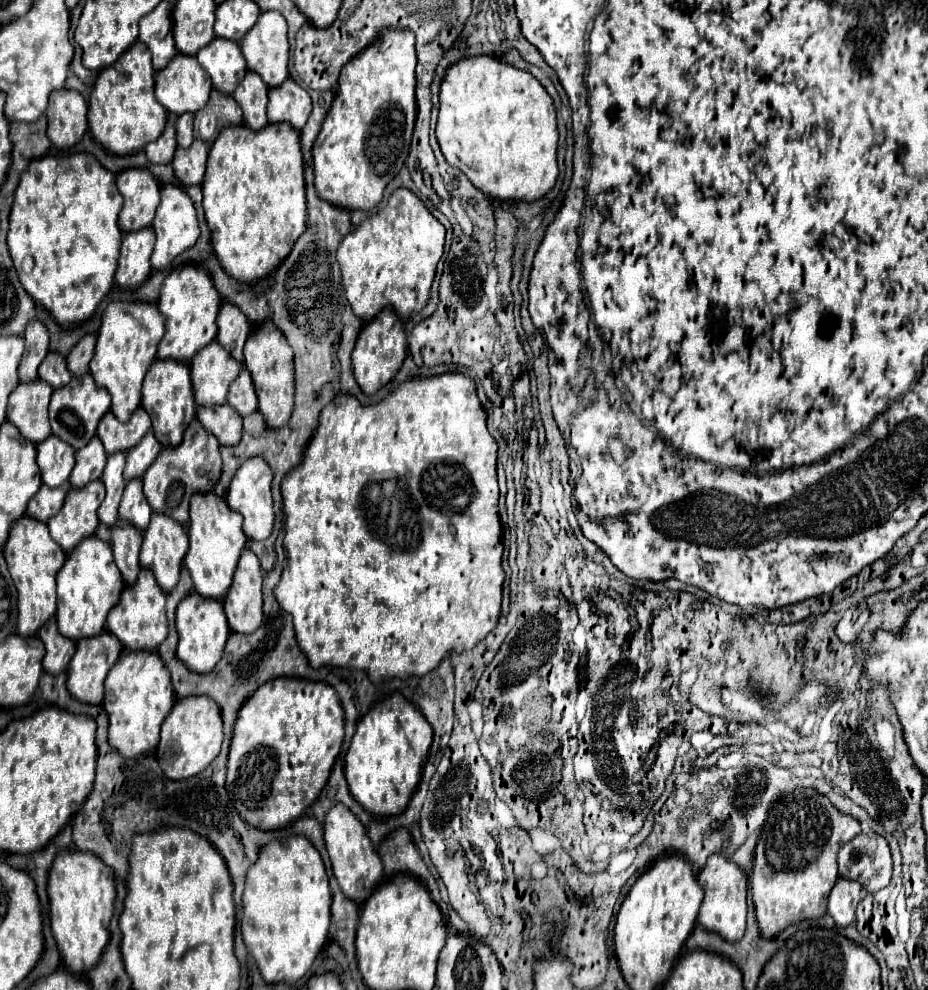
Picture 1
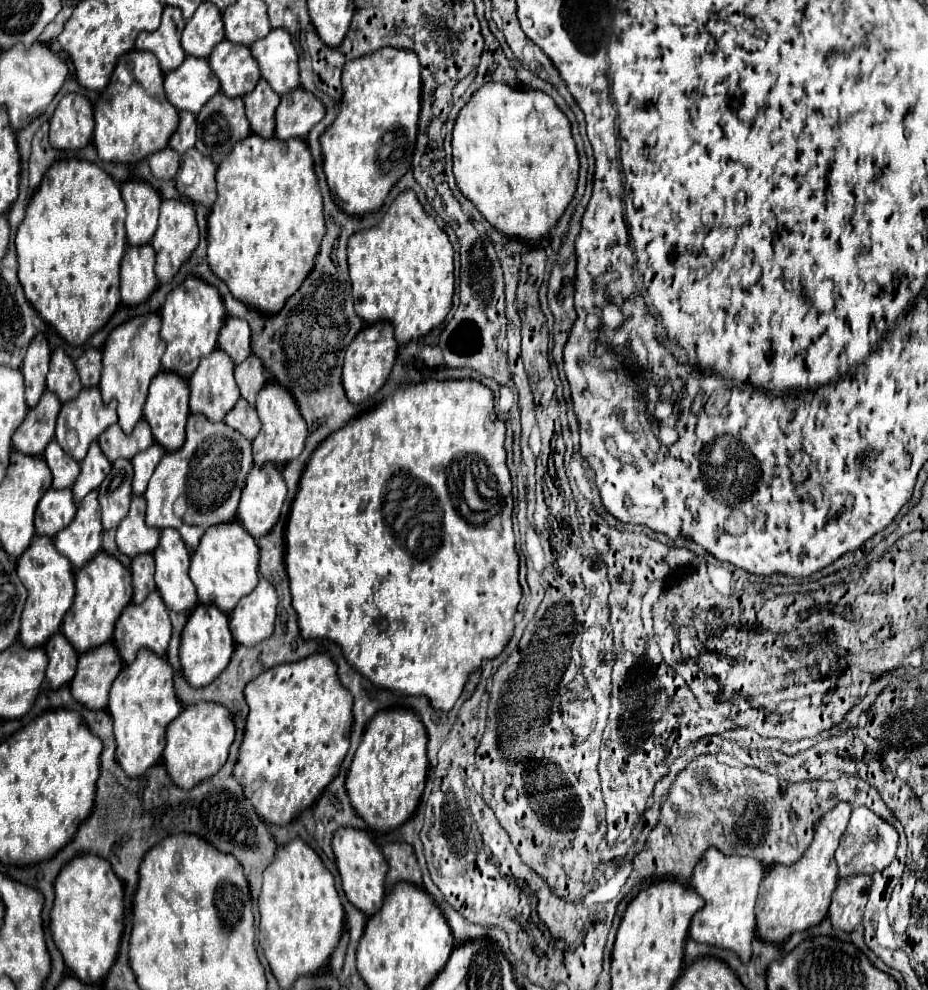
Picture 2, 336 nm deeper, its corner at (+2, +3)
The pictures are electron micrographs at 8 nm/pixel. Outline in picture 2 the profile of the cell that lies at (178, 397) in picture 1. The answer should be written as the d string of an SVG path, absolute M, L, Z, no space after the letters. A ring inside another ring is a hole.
M159 371L153 377L153 385L149 385L149 397L145 401L143 419L151 425L153 437L167 451L177 451L185 443L185 423L189 417L189 385L183 377L169 371Z

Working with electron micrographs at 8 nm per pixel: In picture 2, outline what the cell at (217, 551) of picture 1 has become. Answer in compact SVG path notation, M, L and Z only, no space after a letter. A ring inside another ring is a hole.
M241 523L215 525L201 537L201 545L191 553L191 581L197 589L199 601L205 605L215 605L223 613L231 613L237 601L249 595L259 579L259 547L255 539L243 529Z

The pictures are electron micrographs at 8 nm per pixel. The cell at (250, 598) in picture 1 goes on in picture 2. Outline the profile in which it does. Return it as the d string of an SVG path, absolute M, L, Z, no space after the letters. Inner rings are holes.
M259 579L253 593L241 597L239 605L229 615L229 625L235 641L239 645L253 647L259 641L271 637L277 603L279 599L273 585L265 579Z

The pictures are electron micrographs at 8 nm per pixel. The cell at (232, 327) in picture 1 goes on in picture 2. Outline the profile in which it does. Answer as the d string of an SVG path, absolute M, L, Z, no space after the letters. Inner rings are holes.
M229 317L221 329L221 337L217 341L217 347L225 351L235 365L245 361L251 355L251 329L245 319Z

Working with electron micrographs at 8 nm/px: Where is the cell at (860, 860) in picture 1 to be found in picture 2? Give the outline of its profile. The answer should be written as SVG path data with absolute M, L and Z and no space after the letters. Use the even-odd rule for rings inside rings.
M855 807L849 819L849 825L841 837L841 843L835 851L835 861L839 865L839 877L849 875L873 875L875 871L883 871L895 857L897 851L897 831L893 825L877 817L867 807Z

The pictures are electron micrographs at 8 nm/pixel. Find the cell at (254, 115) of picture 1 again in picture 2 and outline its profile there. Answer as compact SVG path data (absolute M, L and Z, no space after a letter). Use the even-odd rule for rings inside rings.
M261 79L257 87L245 97L245 111L251 123L251 131L261 137L273 137L275 133L275 109L279 105L279 95L269 89L269 83Z

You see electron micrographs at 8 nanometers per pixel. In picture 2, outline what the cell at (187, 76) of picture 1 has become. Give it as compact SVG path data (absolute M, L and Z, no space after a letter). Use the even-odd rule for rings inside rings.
M187 57L175 71L165 75L165 95L167 99L179 109L179 111L191 111L191 113L199 113L203 109L203 105L219 91L219 81L215 77L215 73L209 69L207 59L199 59L199 57Z

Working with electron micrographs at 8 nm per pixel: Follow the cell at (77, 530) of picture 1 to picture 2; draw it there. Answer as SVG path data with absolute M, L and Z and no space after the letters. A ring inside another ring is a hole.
M93 491L77 505L71 525L57 533L53 541L57 551L71 561L73 569L81 569L81 565L87 565L99 553L101 535L101 507L97 501L97 491Z

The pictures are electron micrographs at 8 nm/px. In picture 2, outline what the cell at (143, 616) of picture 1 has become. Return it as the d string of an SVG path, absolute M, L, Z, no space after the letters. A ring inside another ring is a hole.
M157 591L149 593L149 597L141 603L129 603L125 607L125 611L121 613L117 625L115 625L115 637L113 637L113 645L117 645L117 651L121 653L121 659L129 665L135 661L135 655L139 649L151 649L157 655L165 655L167 645L171 639L171 621L169 621L169 611L165 607L165 603L161 601L161 595Z

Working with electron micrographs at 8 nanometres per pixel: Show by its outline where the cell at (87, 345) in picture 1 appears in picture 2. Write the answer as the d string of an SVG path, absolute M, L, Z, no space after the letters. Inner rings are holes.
M87 349L77 361L77 371L81 375L83 387L97 387L99 375L101 375L101 351L99 349Z

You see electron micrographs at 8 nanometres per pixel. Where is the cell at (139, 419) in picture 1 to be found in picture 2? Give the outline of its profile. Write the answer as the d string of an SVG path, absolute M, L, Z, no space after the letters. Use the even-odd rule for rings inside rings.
M141 419L131 435L125 435L119 425L111 425L101 437L99 447L105 453L109 461L117 459L131 459L139 451L145 451L149 445L153 445L153 435L145 419Z

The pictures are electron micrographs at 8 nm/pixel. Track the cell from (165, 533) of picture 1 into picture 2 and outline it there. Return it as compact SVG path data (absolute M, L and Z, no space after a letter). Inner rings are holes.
M163 529L159 547L153 553L157 571L155 583L167 605L175 613L191 611L197 605L195 585L189 579L189 551L177 529Z

